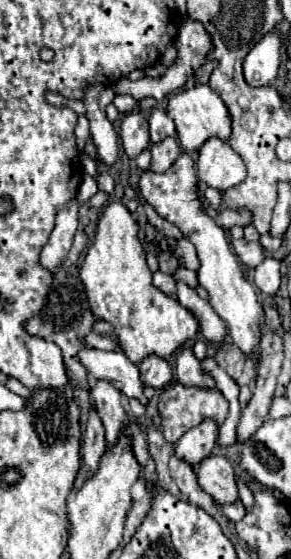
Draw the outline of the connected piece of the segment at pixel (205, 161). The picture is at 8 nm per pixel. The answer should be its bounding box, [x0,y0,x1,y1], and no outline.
[197,138,247,194]

